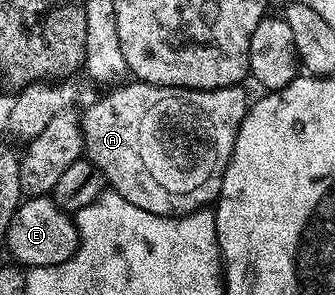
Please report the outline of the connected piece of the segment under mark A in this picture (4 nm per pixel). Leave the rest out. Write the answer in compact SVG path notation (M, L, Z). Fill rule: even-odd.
M139 80L124 85L109 89L112 91L105 98L82 110L80 131L84 133L84 154L88 161L100 169L105 183L115 193L151 214L178 218L215 203L220 197L238 130L248 115L250 97L243 90L245 87L237 84L217 90L183 90L181 86L155 86Z

